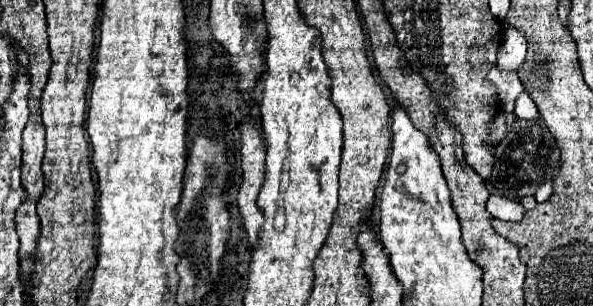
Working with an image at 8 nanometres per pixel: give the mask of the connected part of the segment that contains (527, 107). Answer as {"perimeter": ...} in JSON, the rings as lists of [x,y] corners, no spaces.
{"perimeter":[[[521,93],[515,101],[515,115],[519,119],[537,119],[539,117],[539,111],[533,103],[533,99],[527,95],[527,93]]]}

